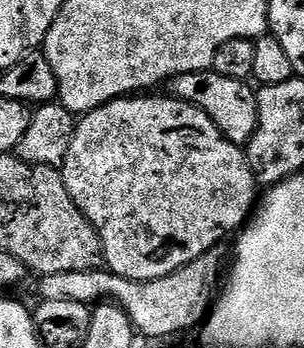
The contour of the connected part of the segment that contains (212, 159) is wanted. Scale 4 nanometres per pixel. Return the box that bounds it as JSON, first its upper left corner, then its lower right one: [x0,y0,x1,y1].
[60,96,259,280]

